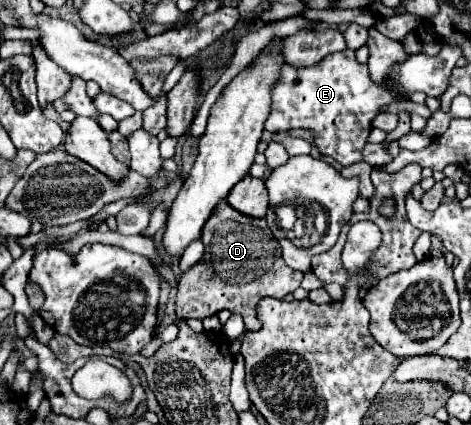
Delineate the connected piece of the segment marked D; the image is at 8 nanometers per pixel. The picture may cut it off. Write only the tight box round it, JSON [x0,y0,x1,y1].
[178,202,302,330]

